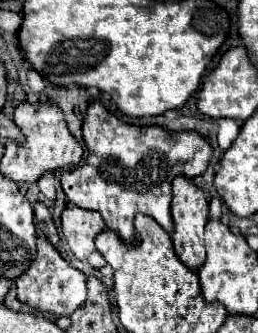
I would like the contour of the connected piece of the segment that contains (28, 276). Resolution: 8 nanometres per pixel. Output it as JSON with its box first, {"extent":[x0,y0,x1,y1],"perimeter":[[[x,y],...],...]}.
{"extent":[16,235,86,315],"perimeter":[[[38,235],[38,251],[34,263],[16,279],[16,293],[20,301],[26,301],[42,313],[72,315],[72,311],[76,311],[86,301],[86,275],[62,259],[44,235]]]}

